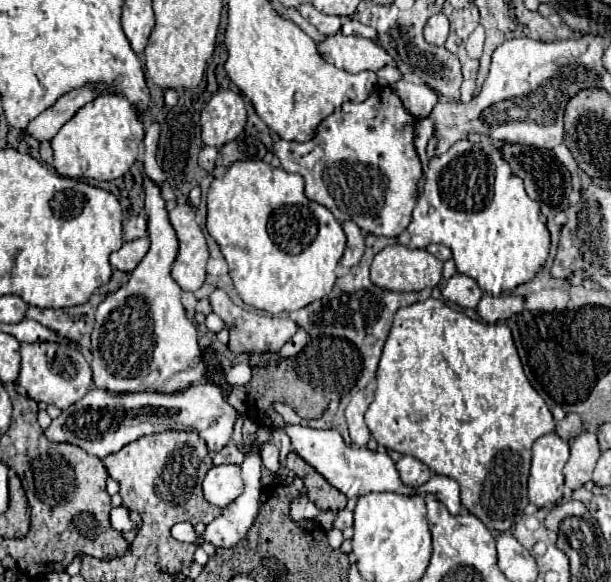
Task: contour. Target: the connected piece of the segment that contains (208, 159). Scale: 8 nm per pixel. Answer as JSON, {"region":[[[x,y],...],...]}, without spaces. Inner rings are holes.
{"region":[[[205,146],[201,152],[199,152],[199,166],[207,172],[211,172],[215,168],[215,158],[217,158],[217,148],[211,148],[211,146]]]}

